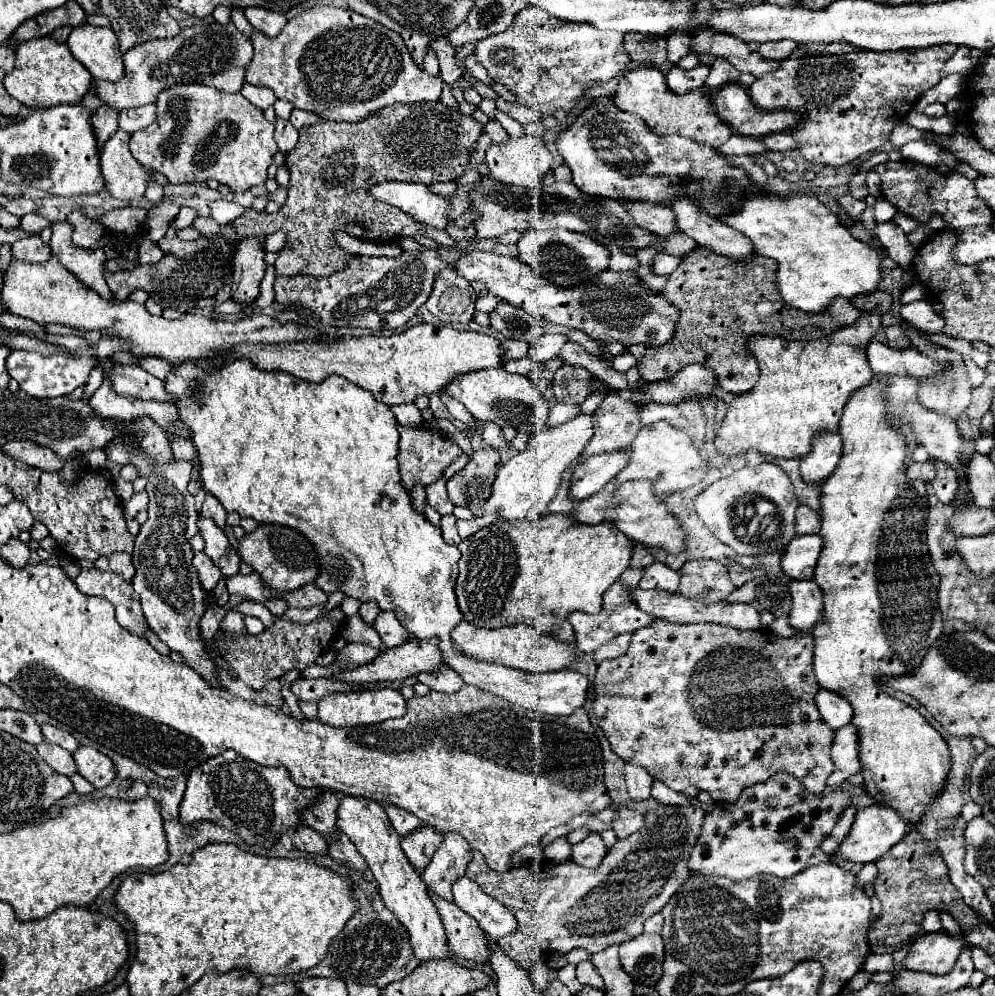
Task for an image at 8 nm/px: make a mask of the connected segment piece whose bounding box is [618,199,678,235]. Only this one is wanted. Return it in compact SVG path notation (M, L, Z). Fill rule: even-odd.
M618 199L618 203L630 213L630 217L634 219L634 223L638 227L644 227L644 229L648 229L648 231L652 231L656 235L668 235L668 233L678 231L676 225L672 223L674 221L674 215L670 213L670 209L666 205L654 205L650 201L634 201L634 199Z

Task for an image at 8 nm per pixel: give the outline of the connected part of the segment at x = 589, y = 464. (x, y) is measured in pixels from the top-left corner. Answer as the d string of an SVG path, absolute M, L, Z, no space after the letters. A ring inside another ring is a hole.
M628 447L624 451L612 451L612 455L592 455L592 459L586 459L578 463L570 493L578 501L598 493L610 479L618 475L618 471L624 469L624 463L628 463Z

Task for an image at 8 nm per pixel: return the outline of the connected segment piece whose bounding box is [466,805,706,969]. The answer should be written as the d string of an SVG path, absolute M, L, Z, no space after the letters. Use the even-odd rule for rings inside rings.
M658 805L644 815L644 827L636 831L636 835L628 835L628 839L618 839L614 847L608 849L600 867L584 869L572 859L564 863L552 863L548 859L538 859L534 863L524 863L524 867L512 867L506 873L492 871L484 857L478 851L472 851L472 863L468 865L468 877L476 881L482 891L494 897L498 903L510 907L512 915L518 921L516 933L498 941L498 945L524 969L530 969L536 963L540 953L550 955L552 951L568 953L576 947L584 947L590 953L598 953L610 945L620 945L642 933L644 921L662 911L668 899L678 891L678 887L692 877L688 873L688 855L696 845L700 835L700 827L704 821L704 809L698 805Z

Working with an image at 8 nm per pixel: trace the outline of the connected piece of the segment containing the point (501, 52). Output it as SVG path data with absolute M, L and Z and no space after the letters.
M526 5L516 15L508 31L490 35L484 43L478 43L476 57L496 83L516 91L520 105L528 105L546 115L556 109L570 111L584 89L618 77L630 63L622 33L600 31L590 23L556 21L532 5Z

